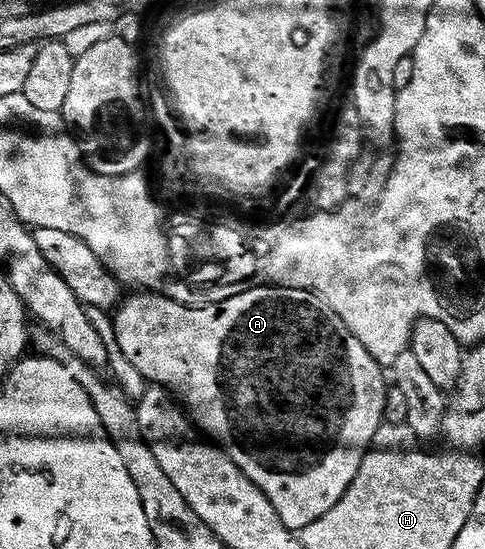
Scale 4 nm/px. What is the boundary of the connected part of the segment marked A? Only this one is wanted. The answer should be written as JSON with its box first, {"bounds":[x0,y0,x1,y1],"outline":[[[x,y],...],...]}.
{"bounds":[112,287,387,531],"outline":[[[251,287],[243,295],[227,299],[218,305],[212,304],[201,308],[175,301],[172,297],[157,291],[137,291],[134,292],[137,293],[134,297],[126,296],[122,300],[112,320],[123,355],[142,373],[146,382],[168,389],[183,406],[194,426],[208,440],[224,449],[228,457],[241,468],[243,475],[247,475],[247,479],[251,479],[251,483],[255,483],[255,487],[259,487],[259,491],[263,491],[263,495],[271,499],[271,507],[279,511],[279,519],[283,519],[285,526],[300,531],[315,523],[315,519],[327,515],[327,511],[331,511],[331,507],[335,507],[335,503],[343,499],[347,487],[351,487],[362,459],[384,422],[387,373],[367,351],[367,347],[363,347],[363,343],[355,339],[355,335],[346,327],[343,319],[339,319],[339,315],[335,315],[332,307],[312,289],[260,288]]]}

